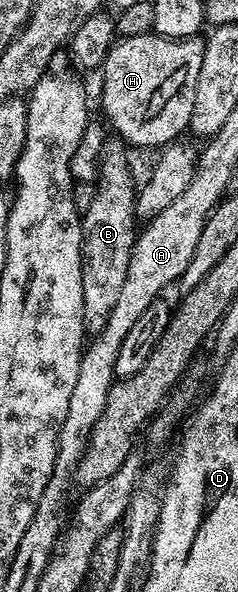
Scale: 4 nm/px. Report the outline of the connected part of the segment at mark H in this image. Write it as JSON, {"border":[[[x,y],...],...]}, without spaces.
{"border":[[[156,34],[139,38],[121,38],[110,48],[103,65],[105,77],[101,80],[101,108],[108,127],[113,128],[126,145],[137,148],[160,149],[176,141],[181,131],[189,128],[189,119],[195,106],[195,86],[199,82],[199,66],[203,62],[205,40],[168,40]]]}

